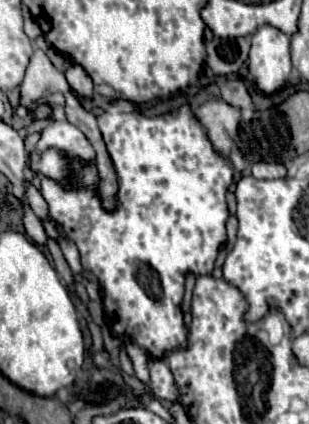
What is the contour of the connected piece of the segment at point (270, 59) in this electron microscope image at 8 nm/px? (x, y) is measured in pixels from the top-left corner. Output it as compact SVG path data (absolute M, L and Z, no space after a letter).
M263 25L251 37L249 73L265 95L279 91L291 73L289 37L271 25Z

